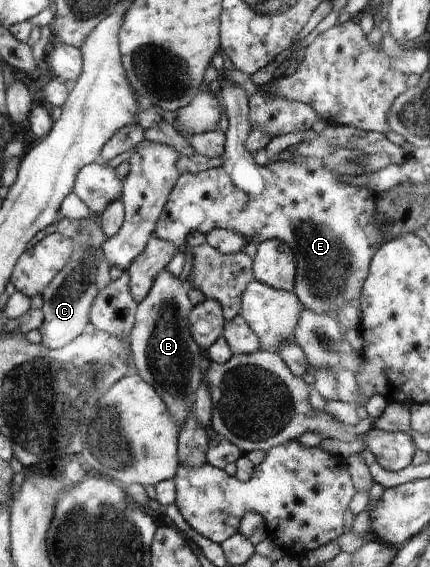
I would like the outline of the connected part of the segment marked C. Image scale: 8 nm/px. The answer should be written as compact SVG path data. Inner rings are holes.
M92 215L87 220L78 220L80 222L79 232L70 238L74 249L69 263L54 276L52 281L48 282L47 287L41 293L44 300L44 306L41 309L43 322L38 330L42 335L41 344L48 349L55 350L64 347L76 339L90 323L91 305L98 293L95 282L96 254L102 251L102 242L106 240L102 228L96 225L96 218L96 215Z

